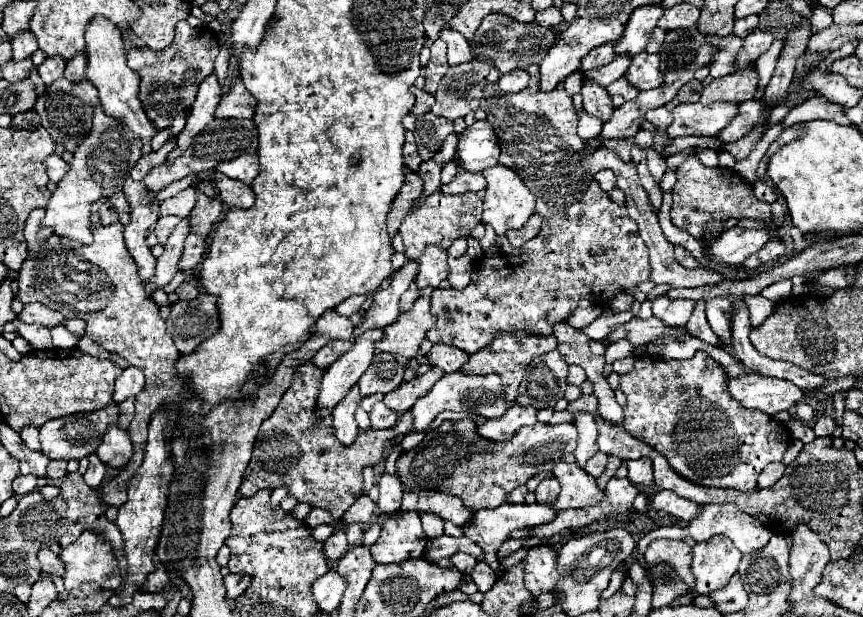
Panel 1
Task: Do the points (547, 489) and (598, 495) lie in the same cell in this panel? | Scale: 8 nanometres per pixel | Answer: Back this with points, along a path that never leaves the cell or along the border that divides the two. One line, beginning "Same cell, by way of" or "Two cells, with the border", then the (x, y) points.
Two cells, with the border (555, 477), (558, 479), (559, 485), (561, 486), (561, 490), (559, 491), (559, 496), (556, 500), (555, 505)

